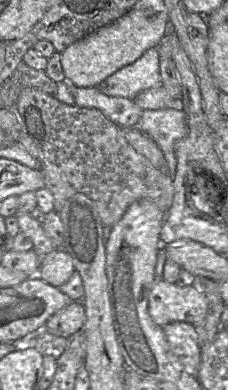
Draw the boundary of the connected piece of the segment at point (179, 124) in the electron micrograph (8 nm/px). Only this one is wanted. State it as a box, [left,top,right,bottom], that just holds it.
[134,108,188,180]

